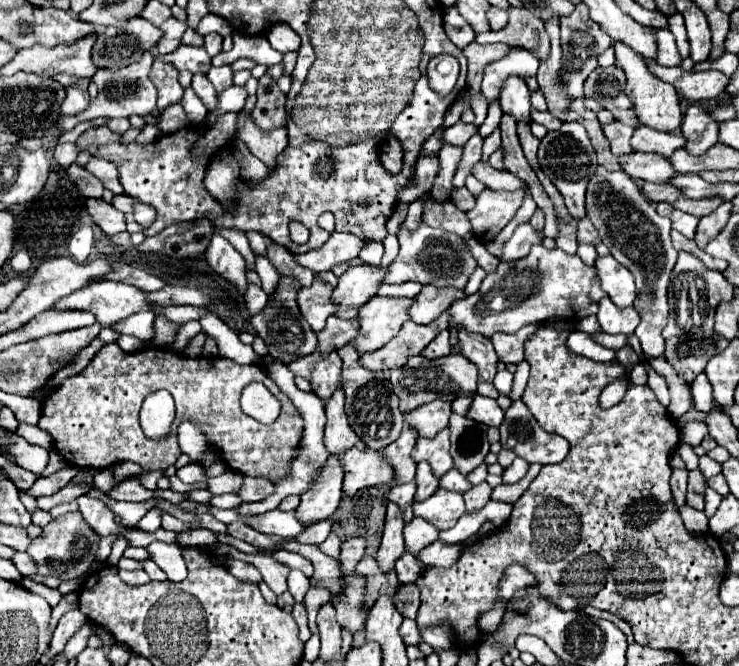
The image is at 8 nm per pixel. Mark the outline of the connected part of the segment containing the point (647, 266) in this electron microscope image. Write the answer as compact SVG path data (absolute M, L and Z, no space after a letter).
M602 166L596 168L588 182L586 214L596 226L602 242L610 248L610 254L636 278L638 298L634 300L634 308L640 314L642 322L634 334L638 336L644 354L660 356L664 352L662 330L668 320L670 272L678 258L678 252L670 242L668 218L658 216L654 204L642 196L640 188L626 172L608 172Z

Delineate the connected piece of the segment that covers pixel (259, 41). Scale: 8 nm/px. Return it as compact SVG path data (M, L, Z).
M234 33L233 43L232 50L221 52L212 58L212 66L232 64L236 58L252 58L264 66L274 66L274 64L282 62L283 54L274 50L264 36Z

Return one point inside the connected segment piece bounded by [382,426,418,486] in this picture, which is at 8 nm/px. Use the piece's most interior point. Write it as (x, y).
(398, 453)

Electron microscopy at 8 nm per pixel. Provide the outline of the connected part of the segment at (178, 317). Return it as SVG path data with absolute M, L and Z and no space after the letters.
M168 306L168 308L156 308L156 314L164 314L172 322L190 322L190 320L200 320L200 316L206 316L206 308L196 308L196 306Z

